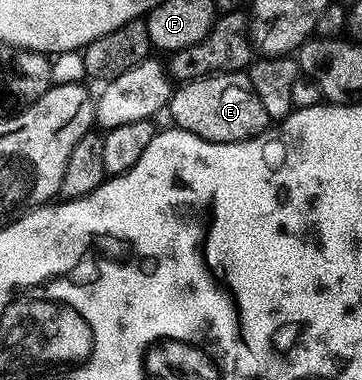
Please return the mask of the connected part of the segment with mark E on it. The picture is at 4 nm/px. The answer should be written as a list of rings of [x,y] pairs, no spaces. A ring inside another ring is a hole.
[[[219,71],[205,75],[173,88],[168,112],[174,118],[173,126],[213,143],[239,143],[261,135],[271,126],[272,120],[264,113],[256,89],[252,89],[249,74],[241,71]]]

